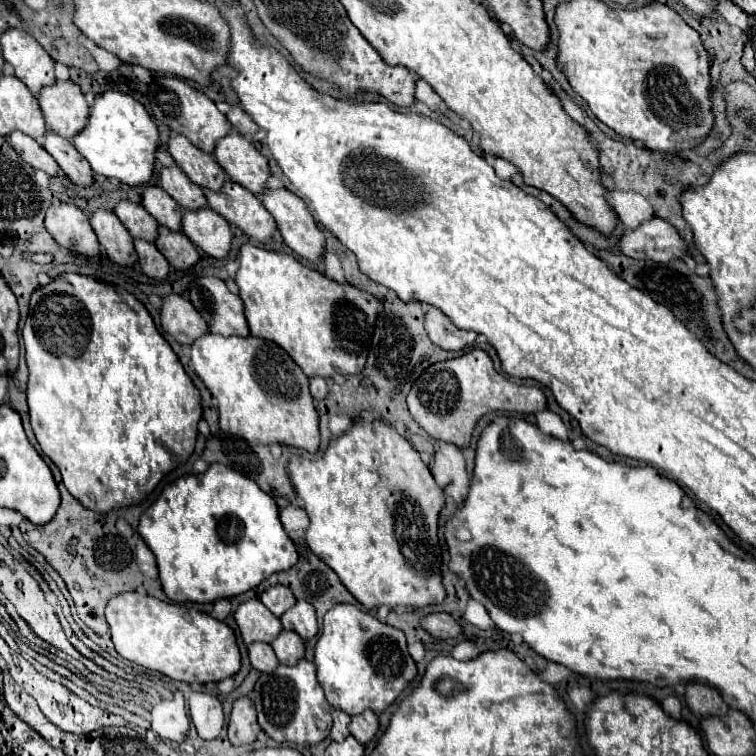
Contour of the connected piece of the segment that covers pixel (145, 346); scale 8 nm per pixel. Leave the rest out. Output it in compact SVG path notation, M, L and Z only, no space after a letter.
M65 273L57 279L53 279L49 285L39 287L31 297L31 311L27 317L27 323L23 327L23 343L27 351L27 367L29 367L29 385L27 385L27 403L29 403L29 415L31 415L31 427L35 431L35 437L43 449L43 453L59 467L63 475L63 483L69 489L69 493L81 501L83 507L95 509L99 513L109 513L113 509L139 505L155 487L157 483L175 467L187 463L195 449L197 441L197 425L203 415L201 395L197 387L193 385L191 377L185 373L181 361L173 353L171 345L163 339L163 335L157 331L149 311L139 303L139 311L129 307L123 297L107 283L95 281L93 277L77 275L77 273Z

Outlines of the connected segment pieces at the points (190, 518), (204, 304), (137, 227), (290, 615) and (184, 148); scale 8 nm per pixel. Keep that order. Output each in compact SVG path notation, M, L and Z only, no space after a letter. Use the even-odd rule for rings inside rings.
M209 465L209 469L201 475L185 475L185 477L179 477L177 481L173 481L171 485L167 485L163 489L163 493L157 497L157 501L141 515L141 521L139 521L139 533L141 537L145 539L147 547L155 553L157 557L157 567L159 567L159 579L163 583L163 589L167 593L169 599L177 601L177 603L185 603L185 601L193 601L193 603L213 603L217 599L231 599L231 597L237 597L253 587L257 587L263 579L267 579L269 575L273 573L279 573L279 571L287 571L291 569L291 565L295 565L295 561L299 559L299 553L293 545L293 541L289 539L289 535L283 531L283 525L279 521L279 509L275 505L275 501L257 487L255 481L243 477L241 473L233 471L231 467L225 467L225 465Z
M199 277L189 287L189 299L199 315L207 321L209 333L223 337L249 335L243 301L233 295L227 285L217 277Z
M119 201L115 207L115 215L119 221L127 227L127 231L135 239L143 239L149 243L155 243L159 223L143 209L141 203L131 203L131 201Z
M299 599L293 609L289 609L287 613L281 615L281 623L283 623L285 629L299 633L299 637L303 641L313 639L319 633L315 607L311 603L307 603L307 601L303 601L303 599Z
M175 135L169 139L169 153L177 161L177 165L185 171L185 175L193 183L199 183L201 187L219 191L223 187L223 183L227 181L227 173L215 161L215 157L197 149L183 135Z

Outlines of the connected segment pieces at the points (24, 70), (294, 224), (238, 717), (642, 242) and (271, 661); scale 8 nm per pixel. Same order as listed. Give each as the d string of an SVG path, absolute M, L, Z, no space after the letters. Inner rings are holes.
M9 29L1 35L1 47L5 61L15 69L15 77L21 79L33 95L39 95L43 87L55 83L55 61L29 33Z
M267 189L263 195L259 195L259 199L263 201L265 209L275 217L277 221L277 227L285 239L285 243L297 253L301 255L303 259L311 261L311 263L317 263L321 261L323 253L325 253L325 235L323 231L317 227L307 203L303 199L299 199L297 195L293 195L291 191L287 189Z
M239 697L233 703L229 719L229 741L233 745L249 745L257 739L261 727L257 725L255 705L249 697Z
M653 217L639 225L635 231L625 231L621 239L621 251L633 259L669 263L687 257L689 245L679 237L671 223Z
M251 643L249 659L251 659L251 665L263 673L271 673L271 669L275 669L279 665L271 645L267 645L267 643Z

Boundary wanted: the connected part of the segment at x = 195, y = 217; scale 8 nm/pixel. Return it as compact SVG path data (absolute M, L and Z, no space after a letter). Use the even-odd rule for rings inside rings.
M203 207L195 211L185 211L183 233L207 255L215 259L225 259L231 251L231 225L213 209Z

